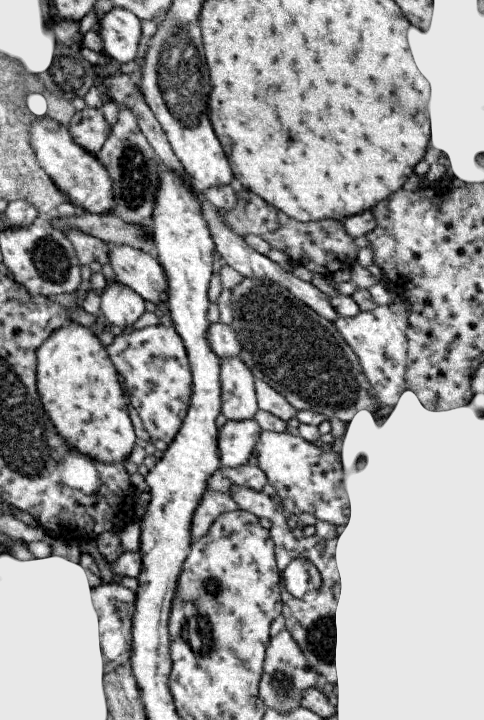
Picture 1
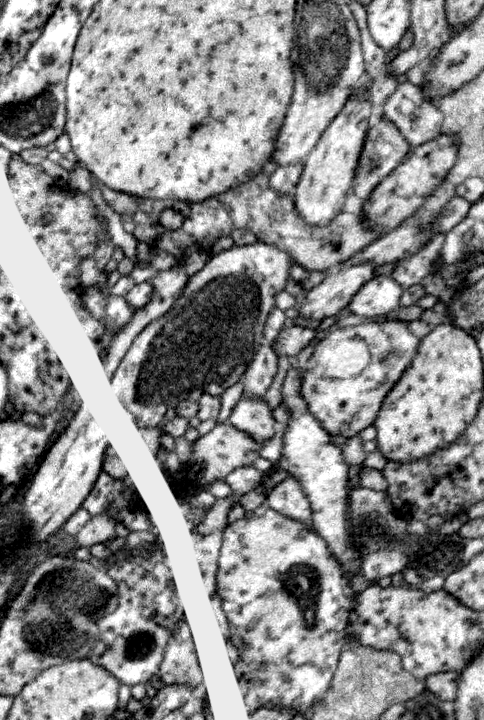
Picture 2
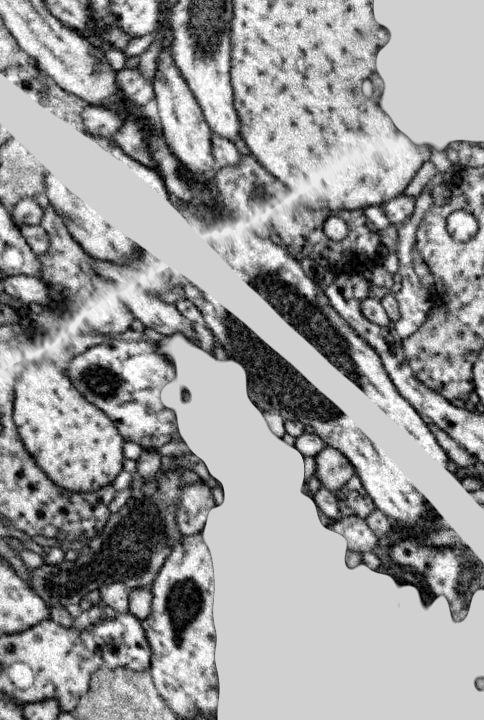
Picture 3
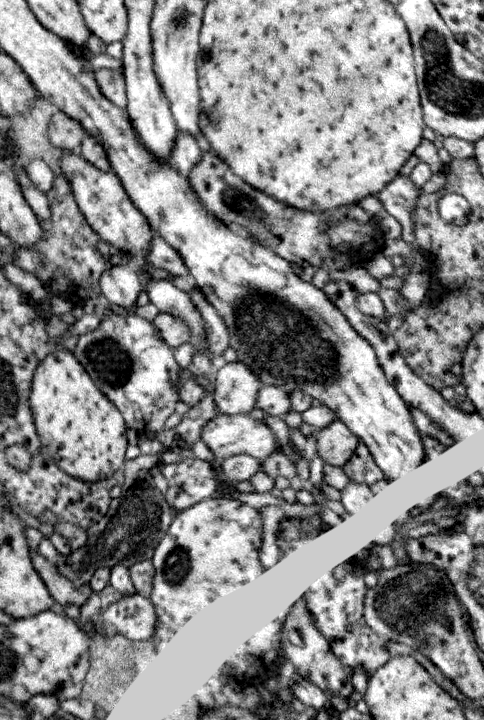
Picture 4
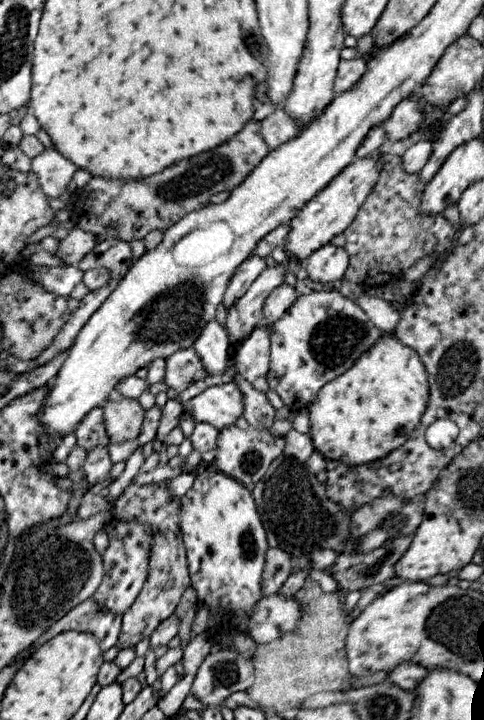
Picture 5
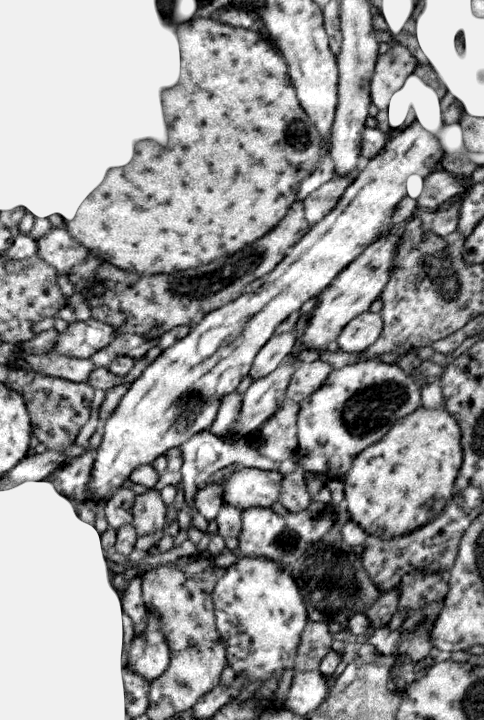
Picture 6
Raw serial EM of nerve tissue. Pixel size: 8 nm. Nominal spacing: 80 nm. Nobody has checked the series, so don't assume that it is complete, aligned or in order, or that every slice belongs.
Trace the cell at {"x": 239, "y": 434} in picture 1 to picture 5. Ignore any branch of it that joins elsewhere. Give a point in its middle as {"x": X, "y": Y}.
{"x": 212, "y": 345}

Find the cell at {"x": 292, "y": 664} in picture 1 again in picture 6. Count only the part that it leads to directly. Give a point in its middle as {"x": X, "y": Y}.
{"x": 179, "y": 598}

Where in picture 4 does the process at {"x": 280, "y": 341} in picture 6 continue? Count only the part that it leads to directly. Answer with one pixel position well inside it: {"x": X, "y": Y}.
{"x": 216, "y": 334}

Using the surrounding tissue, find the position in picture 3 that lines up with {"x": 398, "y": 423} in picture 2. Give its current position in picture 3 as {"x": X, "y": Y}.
{"x": 101, "y": 445}

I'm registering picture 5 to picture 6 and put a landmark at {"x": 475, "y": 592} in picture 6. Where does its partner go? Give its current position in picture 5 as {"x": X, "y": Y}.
{"x": 449, "y": 520}

